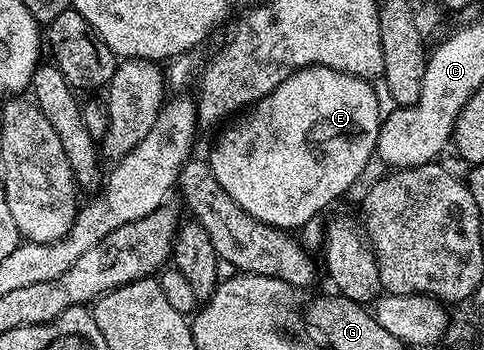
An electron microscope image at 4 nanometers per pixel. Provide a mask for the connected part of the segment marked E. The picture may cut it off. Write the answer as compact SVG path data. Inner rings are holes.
M310 65L304 69L298 69L296 73L289 75L289 79L285 79L279 84L270 95L263 97L250 106L249 112L243 116L238 118L240 121L232 129L227 129L220 135L219 142L211 149L209 164L217 183L221 183L221 187L225 187L225 191L229 191L229 199L233 199L233 203L237 203L237 207L241 207L249 215L253 215L253 219L271 225L275 229L296 231L295 229L301 228L302 225L309 224L322 209L329 208L338 197L345 196L354 187L355 180L366 171L367 164L370 163L371 159L373 161L376 156L376 145L381 122L376 86L370 80L354 77L324 65Z

